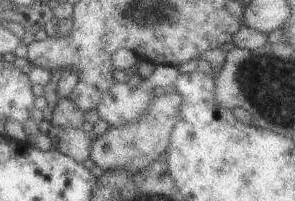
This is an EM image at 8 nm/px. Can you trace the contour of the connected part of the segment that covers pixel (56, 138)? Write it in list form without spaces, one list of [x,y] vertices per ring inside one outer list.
[[[51,125],[47,132],[58,152],[81,163],[89,158],[89,144],[92,136],[82,129],[62,129]]]

